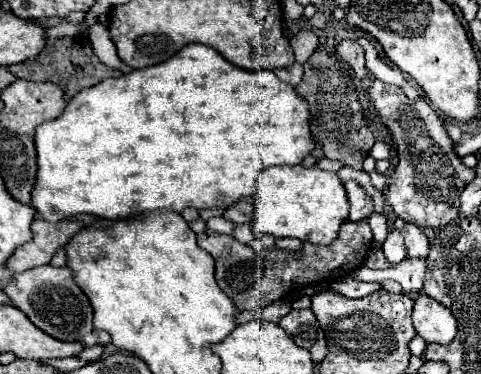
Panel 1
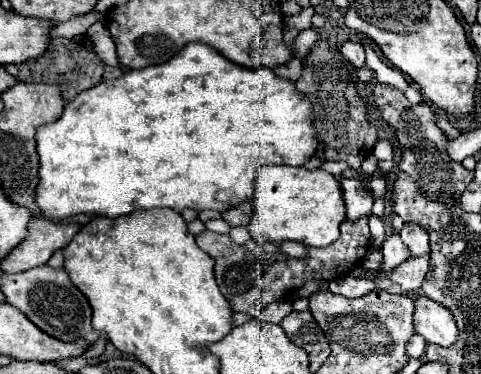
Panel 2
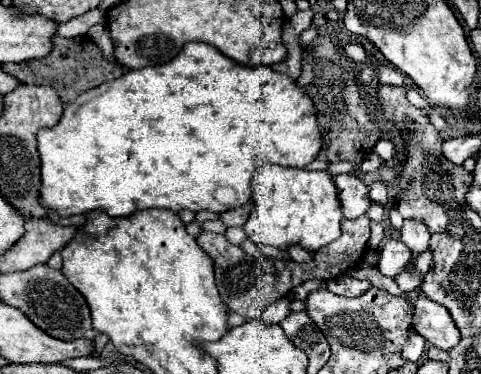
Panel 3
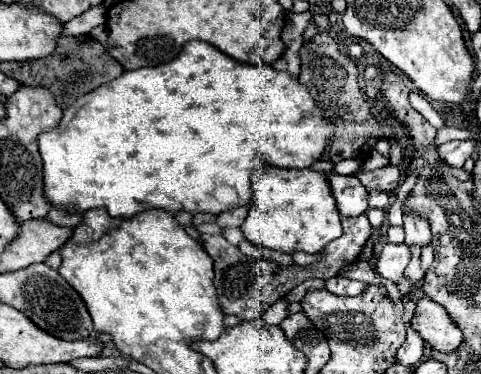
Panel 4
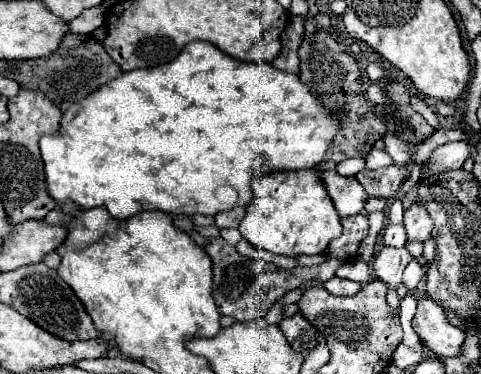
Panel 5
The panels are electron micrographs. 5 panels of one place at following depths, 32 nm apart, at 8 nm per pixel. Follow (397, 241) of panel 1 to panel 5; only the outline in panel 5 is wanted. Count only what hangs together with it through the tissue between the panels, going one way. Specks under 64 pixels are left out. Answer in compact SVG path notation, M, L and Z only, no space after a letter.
M384 246L378 252L378 256L374 258L374 276L384 280L390 288L396 288L402 282L404 268L412 259L413 257L406 250L406 246L402 246L402 248Z

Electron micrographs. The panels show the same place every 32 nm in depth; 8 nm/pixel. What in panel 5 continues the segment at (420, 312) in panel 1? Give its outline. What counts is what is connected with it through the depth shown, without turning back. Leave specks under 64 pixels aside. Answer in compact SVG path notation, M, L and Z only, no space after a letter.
M426 296L418 300L412 328L434 354L456 356L464 342L464 332L452 326L446 318L444 308Z

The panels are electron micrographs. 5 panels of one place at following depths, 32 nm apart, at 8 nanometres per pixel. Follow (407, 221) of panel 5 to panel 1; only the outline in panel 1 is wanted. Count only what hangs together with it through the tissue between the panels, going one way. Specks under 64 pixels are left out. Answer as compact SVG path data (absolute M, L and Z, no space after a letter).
M406 224L402 228L408 256L406 258L426 258L428 256L428 238L420 232L416 224Z

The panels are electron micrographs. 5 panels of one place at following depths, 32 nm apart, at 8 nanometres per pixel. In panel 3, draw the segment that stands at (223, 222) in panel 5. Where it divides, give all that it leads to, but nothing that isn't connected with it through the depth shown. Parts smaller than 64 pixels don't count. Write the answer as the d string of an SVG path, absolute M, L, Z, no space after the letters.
M246 202L238 208L230 208L226 212L220 214L220 220L226 224L226 226L244 226L250 218L250 212L252 212L252 202Z

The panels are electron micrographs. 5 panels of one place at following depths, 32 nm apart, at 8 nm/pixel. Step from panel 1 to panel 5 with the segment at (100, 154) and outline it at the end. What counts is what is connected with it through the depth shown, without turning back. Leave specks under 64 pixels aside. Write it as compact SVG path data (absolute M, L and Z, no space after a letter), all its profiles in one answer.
M190 42L184 46L184 50L172 62L156 66L156 68L140 68L140 70L124 72L116 80L110 80L108 84L100 86L88 98L82 98L80 102L72 104L72 108L68 108L60 120L60 128L54 134L40 136L40 152L42 152L42 160L44 160L48 194L58 204L72 200L82 210L102 206L110 212L112 218L118 218L118 220L130 218L130 216L144 212L144 210L162 210L168 214L188 214L188 216L192 216L192 214L212 214L214 216L218 212L248 204L248 200L252 198L250 184L258 174L262 174L262 172L258 172L256 162L266 162L266 172L314 168L318 162L324 160L326 148L330 146L336 130L338 130L336 120L310 94L310 90L300 82L298 74L276 70L272 64L266 64L266 62L264 64L240 62L240 60L230 58L228 54L220 52L216 46L212 46L208 42Z

